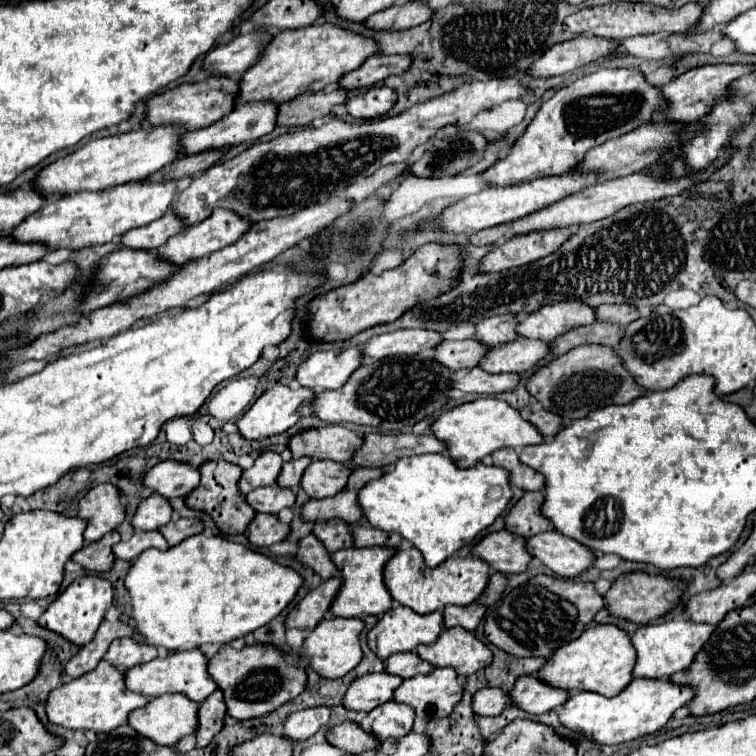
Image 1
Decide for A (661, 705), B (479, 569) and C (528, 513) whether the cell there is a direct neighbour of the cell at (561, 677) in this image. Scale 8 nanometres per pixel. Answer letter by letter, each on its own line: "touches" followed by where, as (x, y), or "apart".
A: touches (601, 693)
B: apart
C: apart

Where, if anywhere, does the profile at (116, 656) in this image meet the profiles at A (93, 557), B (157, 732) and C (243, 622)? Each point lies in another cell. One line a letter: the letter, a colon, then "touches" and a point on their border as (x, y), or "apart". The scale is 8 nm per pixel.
A: apart
B: apart
C: touches (148, 643)

